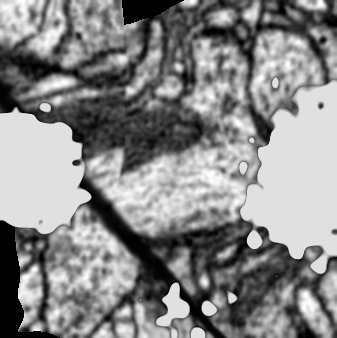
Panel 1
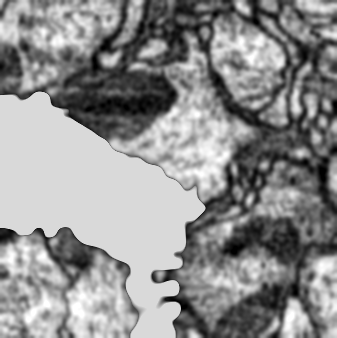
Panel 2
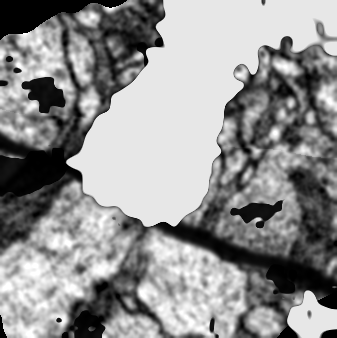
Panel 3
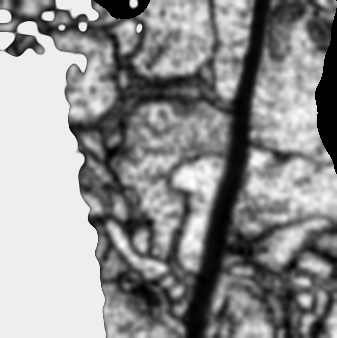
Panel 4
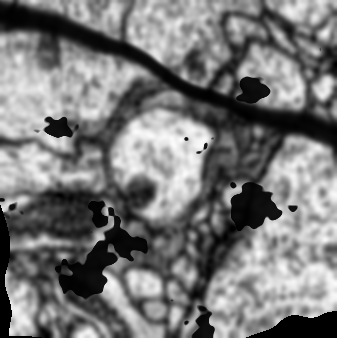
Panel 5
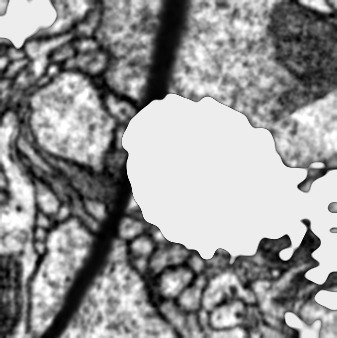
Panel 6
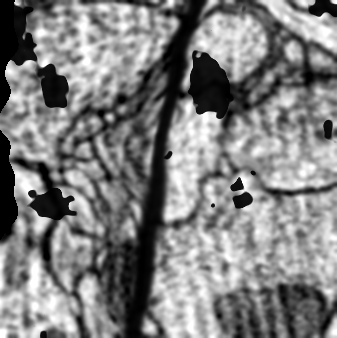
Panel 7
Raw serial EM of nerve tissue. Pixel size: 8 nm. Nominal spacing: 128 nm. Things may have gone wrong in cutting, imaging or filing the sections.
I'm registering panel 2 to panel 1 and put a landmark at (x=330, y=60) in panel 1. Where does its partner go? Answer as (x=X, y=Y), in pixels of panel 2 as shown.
(x=285, y=38)

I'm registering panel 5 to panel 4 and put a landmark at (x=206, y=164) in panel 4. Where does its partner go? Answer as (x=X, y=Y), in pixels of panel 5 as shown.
(x=175, y=121)

